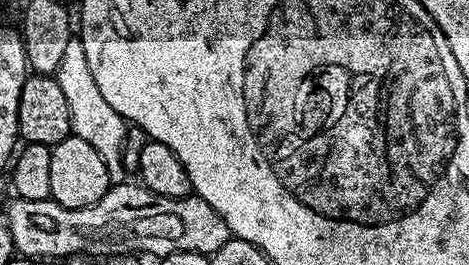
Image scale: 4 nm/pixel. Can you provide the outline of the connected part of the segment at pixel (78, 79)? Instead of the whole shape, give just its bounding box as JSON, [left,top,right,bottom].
[57,38,129,181]

